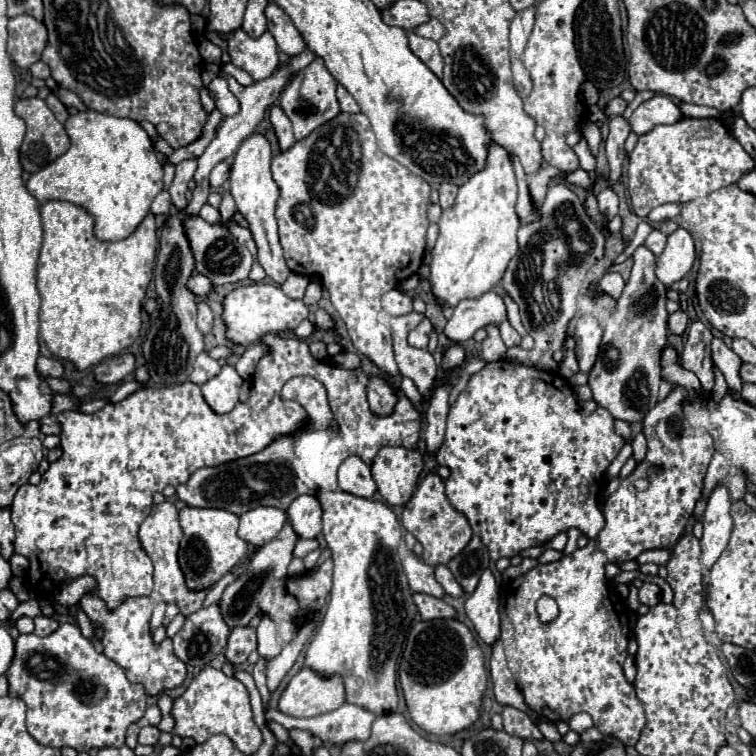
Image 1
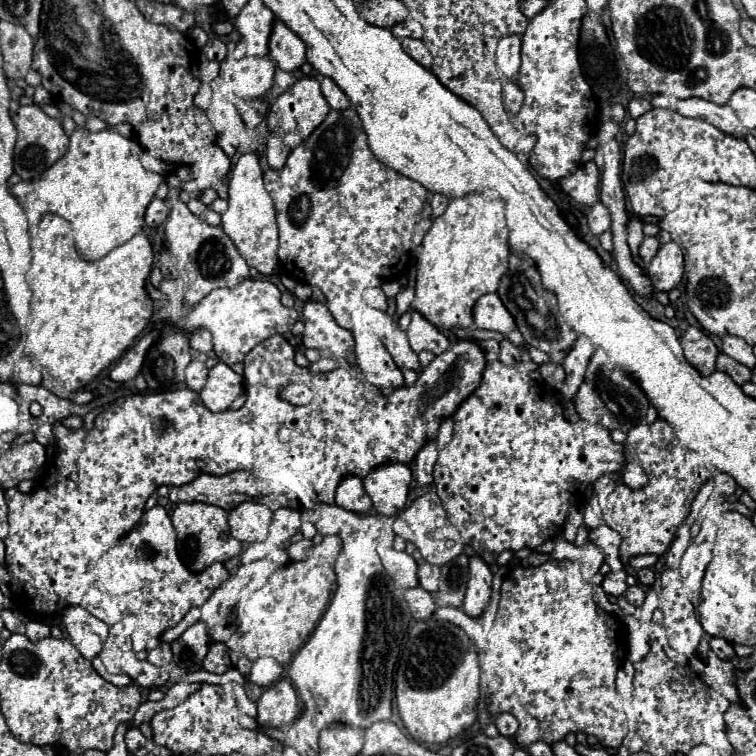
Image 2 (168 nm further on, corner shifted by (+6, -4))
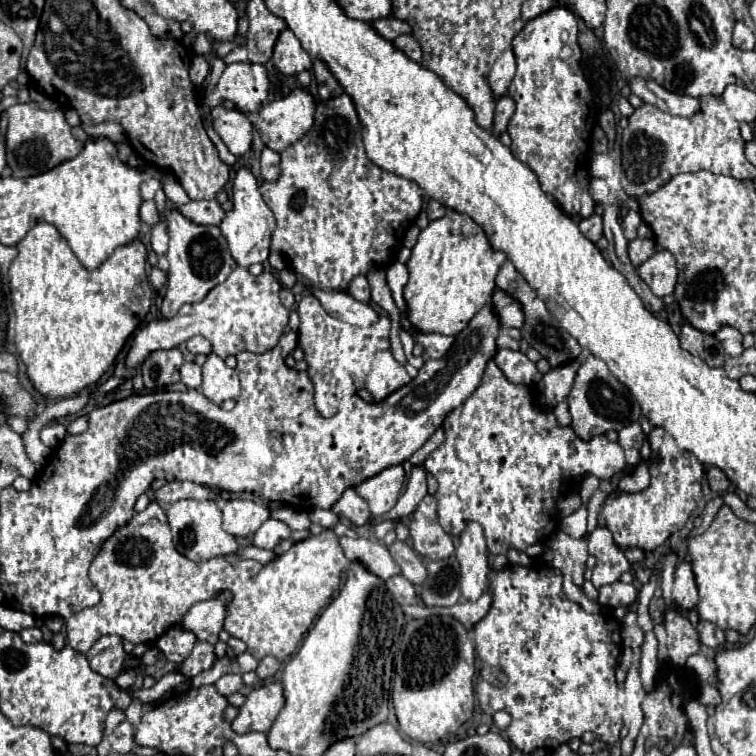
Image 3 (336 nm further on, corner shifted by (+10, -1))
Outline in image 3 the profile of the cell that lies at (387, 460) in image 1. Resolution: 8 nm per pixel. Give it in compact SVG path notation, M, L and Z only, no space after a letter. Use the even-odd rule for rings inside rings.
M397 464L363 480L357 486L357 494L369 504L373 516L383 516L397 504L403 484L405 484L405 468Z

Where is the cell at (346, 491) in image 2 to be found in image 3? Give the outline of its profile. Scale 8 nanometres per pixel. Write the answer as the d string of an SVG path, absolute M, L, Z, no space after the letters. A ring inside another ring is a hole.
M347 488L347 490L343 492L343 496L333 504L333 510L335 510L339 516L351 520L351 522L357 524L357 526L365 524L365 522L369 520L369 516L371 516L367 502L355 492L355 488Z

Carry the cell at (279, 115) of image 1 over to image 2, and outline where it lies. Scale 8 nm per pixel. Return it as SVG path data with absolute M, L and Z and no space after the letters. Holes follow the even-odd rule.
M271 135L269 141L267 141L267 161L269 161L269 167L275 167L275 169L283 167L289 151L291 149L277 135Z

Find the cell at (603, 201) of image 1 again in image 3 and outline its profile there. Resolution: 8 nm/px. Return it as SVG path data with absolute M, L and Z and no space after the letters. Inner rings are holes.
M591 214L589 218L583 218L579 222L579 228L591 242L597 242L603 236L603 224L601 224L601 216L599 214Z

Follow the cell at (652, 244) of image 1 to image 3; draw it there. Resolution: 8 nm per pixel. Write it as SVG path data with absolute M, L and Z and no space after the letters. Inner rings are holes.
M637 238L629 242L629 258L635 266L643 264L655 252L655 242L649 238Z

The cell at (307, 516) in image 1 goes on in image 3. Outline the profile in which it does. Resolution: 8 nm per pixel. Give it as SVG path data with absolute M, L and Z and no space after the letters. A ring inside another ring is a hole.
M269 518L265 520L265 524L255 532L253 536L253 546L259 546L259 548L265 548L265 550L275 550L275 546L281 544L281 540L289 538L291 536L291 528L281 522L281 520L275 520L275 518Z

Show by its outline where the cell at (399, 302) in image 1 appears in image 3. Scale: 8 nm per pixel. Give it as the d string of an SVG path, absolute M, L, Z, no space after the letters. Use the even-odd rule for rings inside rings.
M355 276L349 284L349 294L355 298L355 300L361 300L361 302L371 302L371 292L369 292L369 282L365 276Z

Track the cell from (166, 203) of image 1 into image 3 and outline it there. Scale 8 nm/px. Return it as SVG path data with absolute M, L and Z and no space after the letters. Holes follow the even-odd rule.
M147 200L147 202L143 202L141 204L141 220L143 222L147 222L147 224L157 224L159 220L161 220L161 214L159 214L159 210L157 210L157 206L155 206L155 202L153 200Z

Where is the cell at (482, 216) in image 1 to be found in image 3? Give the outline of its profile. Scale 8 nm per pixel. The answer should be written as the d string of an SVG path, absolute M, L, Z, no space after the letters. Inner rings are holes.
M447 210L443 218L431 220L429 226L421 230L411 250L407 262L409 282L403 292L409 306L407 318L421 332L459 334L469 320L487 306L495 290L495 276L505 260L507 256L491 248L485 230L473 218Z

